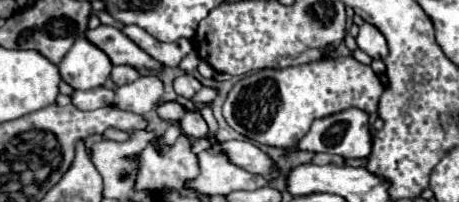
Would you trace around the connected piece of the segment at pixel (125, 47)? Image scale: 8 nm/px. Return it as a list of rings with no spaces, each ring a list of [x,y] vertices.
[[[97,26],[93,30],[85,32],[85,38],[91,40],[99,50],[103,50],[113,64],[127,64],[137,70],[141,68],[151,68],[159,70],[161,64],[153,60],[149,54],[145,54],[135,42],[131,42],[121,30],[113,26]]]

